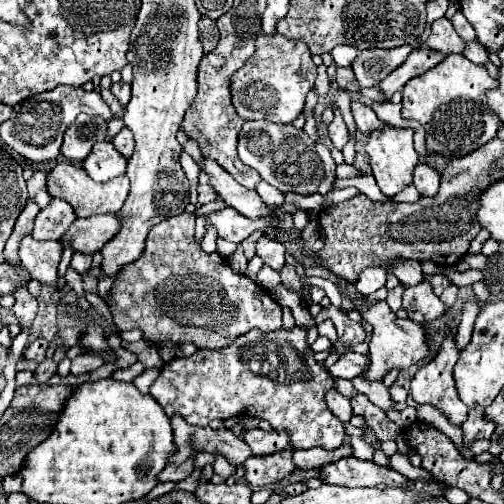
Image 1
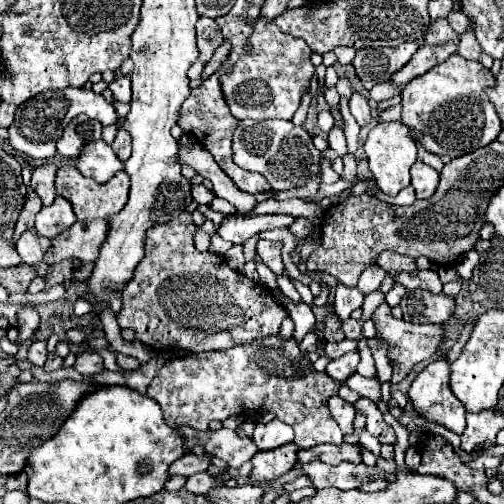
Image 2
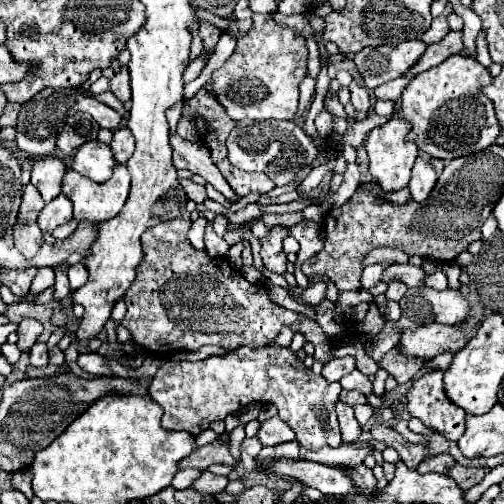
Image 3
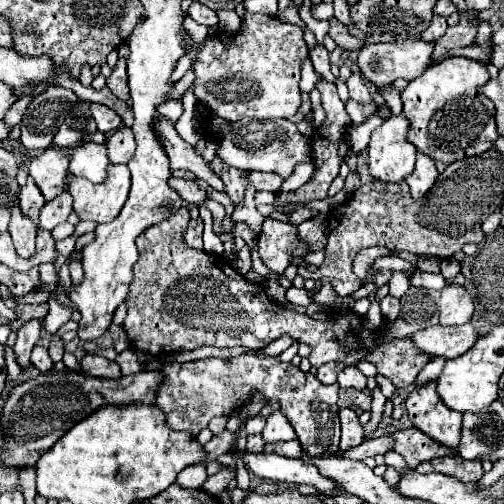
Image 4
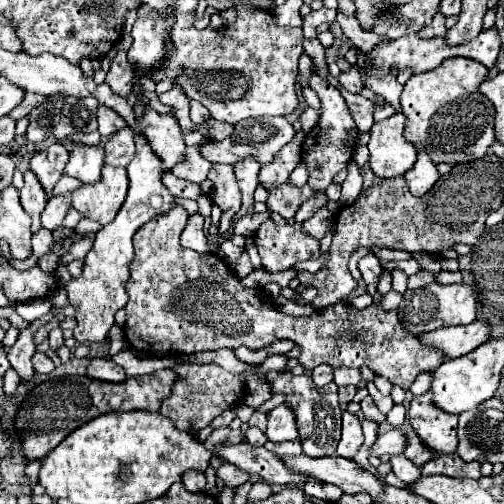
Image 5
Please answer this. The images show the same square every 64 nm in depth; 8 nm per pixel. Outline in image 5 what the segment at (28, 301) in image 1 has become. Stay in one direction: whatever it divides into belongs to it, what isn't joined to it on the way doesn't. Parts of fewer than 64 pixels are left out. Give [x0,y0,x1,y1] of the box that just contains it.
[8,305,75,382]

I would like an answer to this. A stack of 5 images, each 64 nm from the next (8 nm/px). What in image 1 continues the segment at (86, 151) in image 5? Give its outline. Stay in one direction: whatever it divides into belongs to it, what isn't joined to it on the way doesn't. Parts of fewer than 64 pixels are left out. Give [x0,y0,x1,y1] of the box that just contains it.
[82,142,126,182]

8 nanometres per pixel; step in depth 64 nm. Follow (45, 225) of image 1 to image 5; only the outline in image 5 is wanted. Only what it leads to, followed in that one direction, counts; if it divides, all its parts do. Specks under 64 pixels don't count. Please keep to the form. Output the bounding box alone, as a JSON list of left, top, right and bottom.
[42,194,72,230]

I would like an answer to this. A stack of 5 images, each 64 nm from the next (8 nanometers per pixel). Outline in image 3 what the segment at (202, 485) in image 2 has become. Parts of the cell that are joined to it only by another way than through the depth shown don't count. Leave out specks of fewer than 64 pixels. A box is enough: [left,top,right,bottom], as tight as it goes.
[192,470,228,494]

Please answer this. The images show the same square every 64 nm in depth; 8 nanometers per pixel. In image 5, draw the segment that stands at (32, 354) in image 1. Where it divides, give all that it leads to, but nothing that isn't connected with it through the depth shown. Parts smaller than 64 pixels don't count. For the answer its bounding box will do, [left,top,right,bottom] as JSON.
[32,351,55,374]

